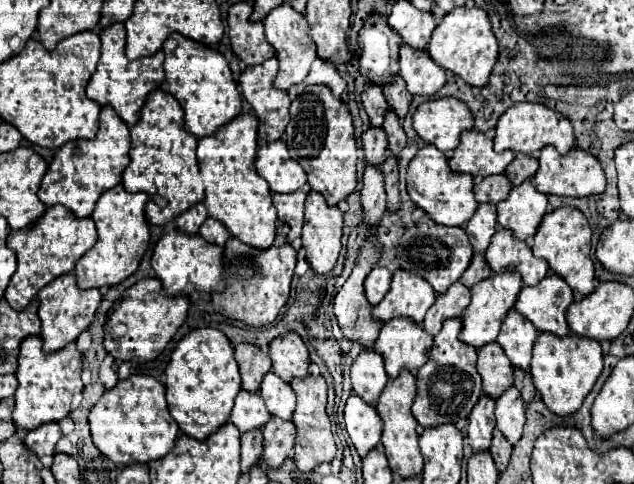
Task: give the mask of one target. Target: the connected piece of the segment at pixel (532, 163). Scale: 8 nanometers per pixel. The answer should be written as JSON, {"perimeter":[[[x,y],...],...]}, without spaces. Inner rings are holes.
{"perimeter":[[[516,154],[514,162],[506,168],[506,176],[512,182],[512,186],[520,186],[524,180],[530,180],[538,170],[538,160],[534,156]]]}

